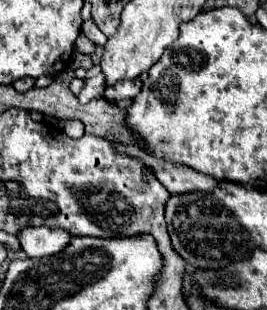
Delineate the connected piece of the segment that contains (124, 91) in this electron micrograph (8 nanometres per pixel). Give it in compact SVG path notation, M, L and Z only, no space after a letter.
M136 78L136 80L120 80L112 86L106 86L104 90L104 98L108 102L120 102L120 100L126 100L126 98L134 98L138 92L140 92L140 86L142 82Z

